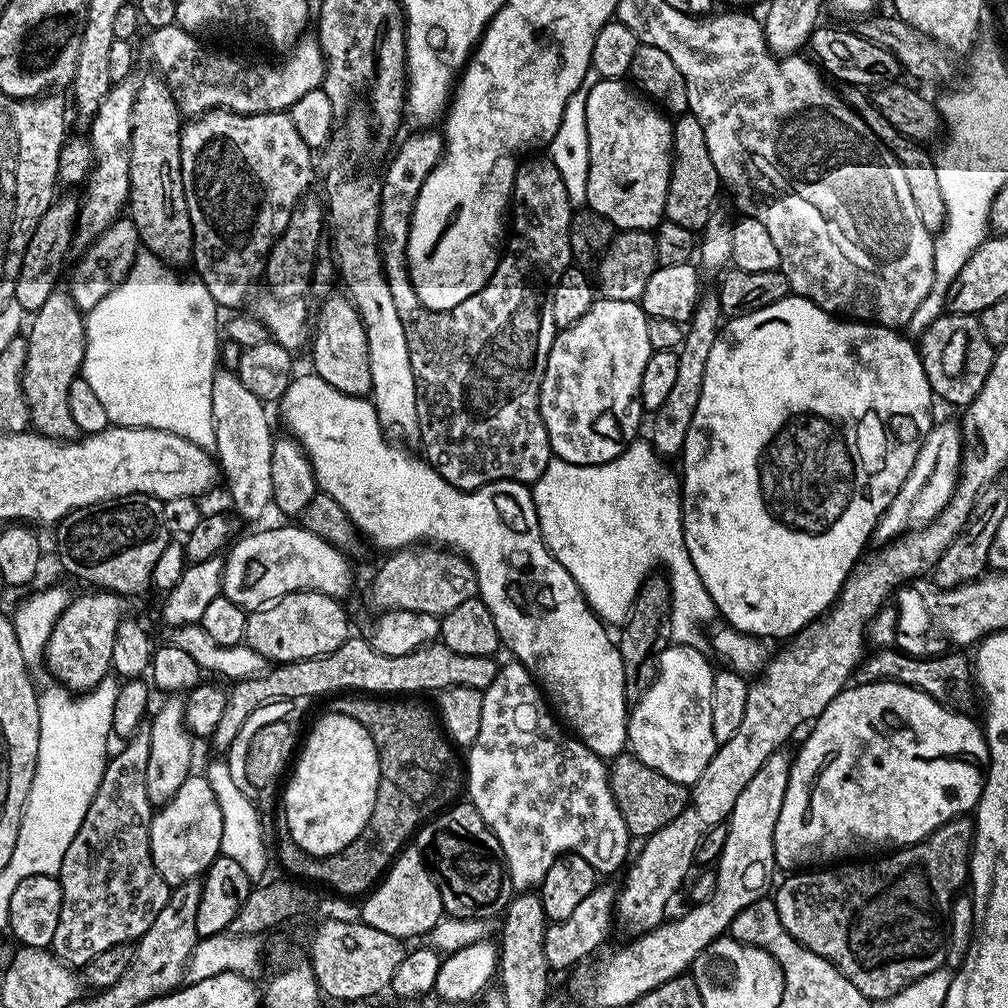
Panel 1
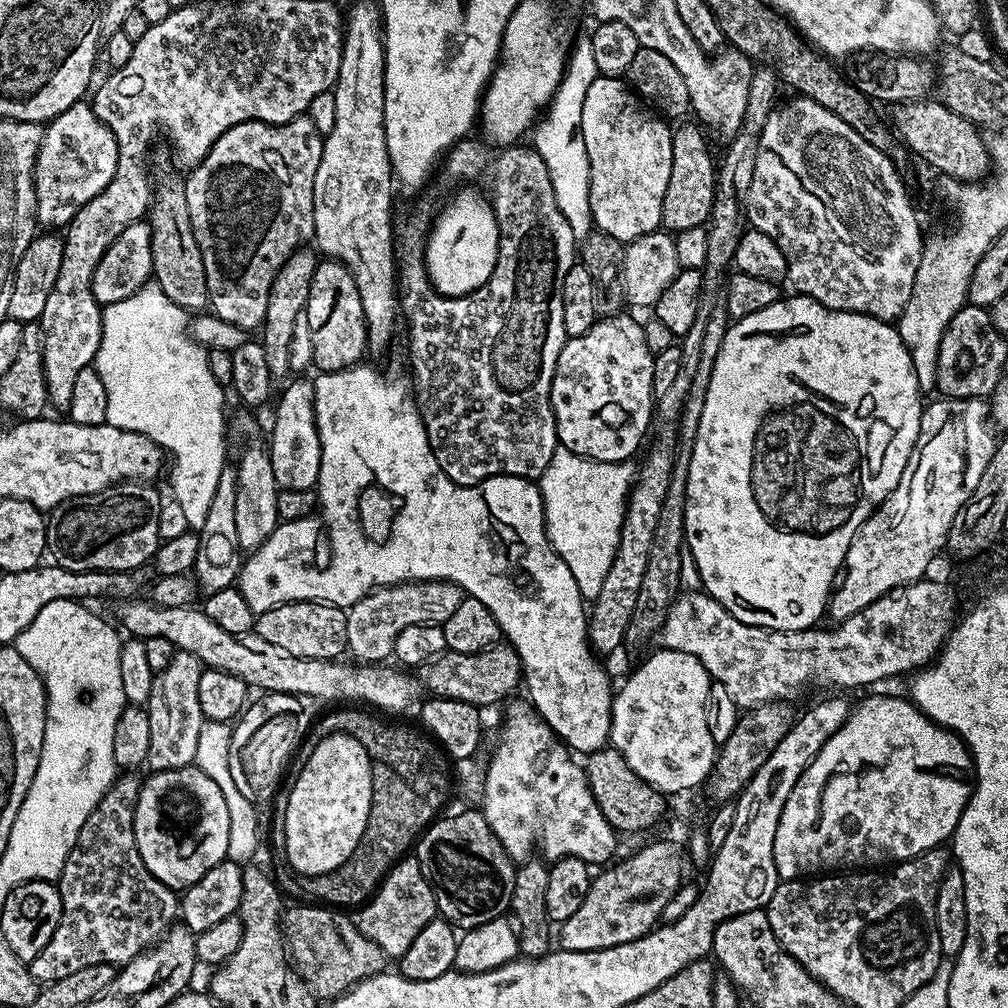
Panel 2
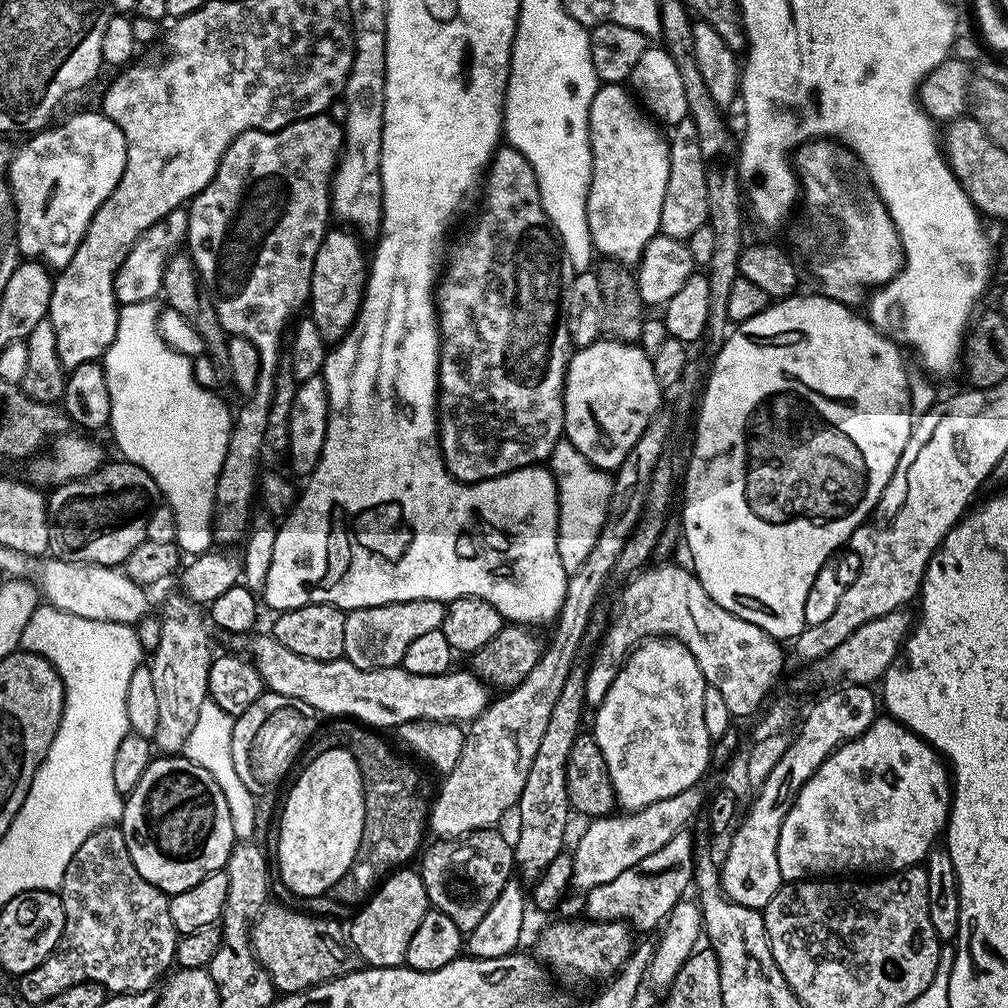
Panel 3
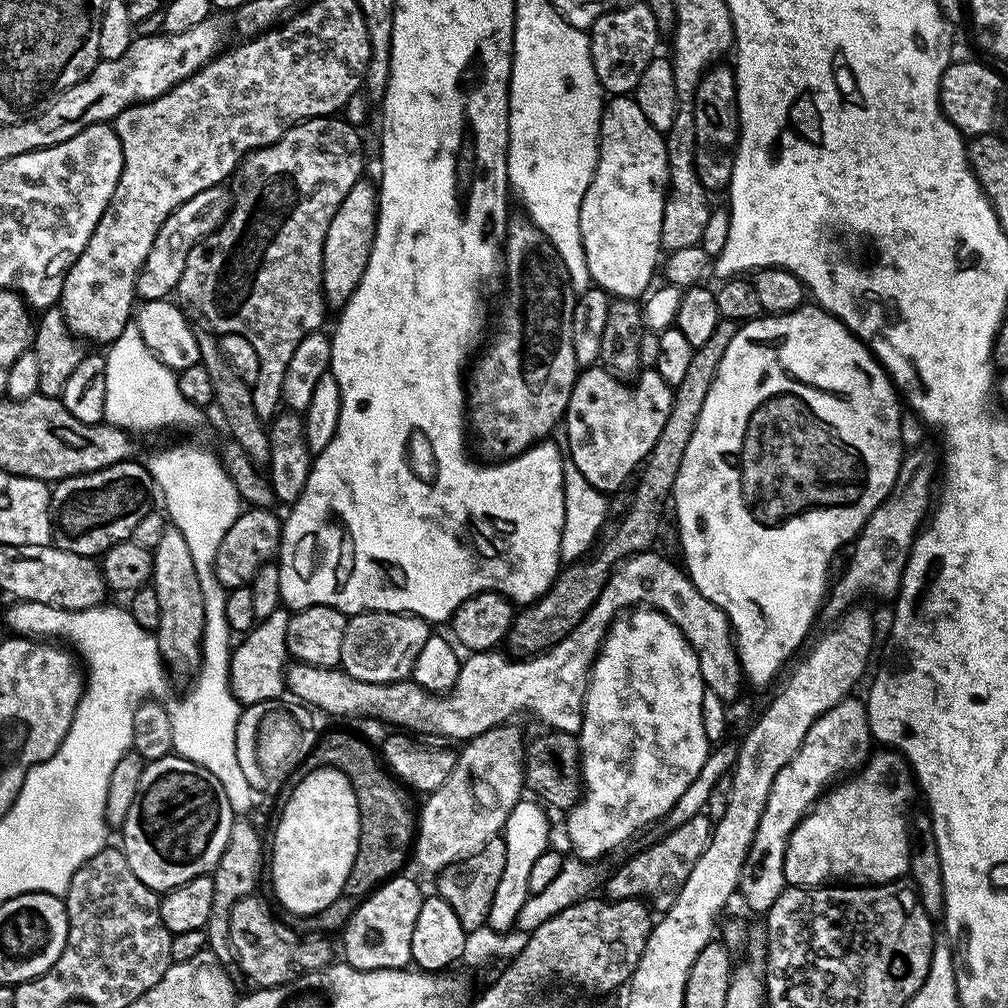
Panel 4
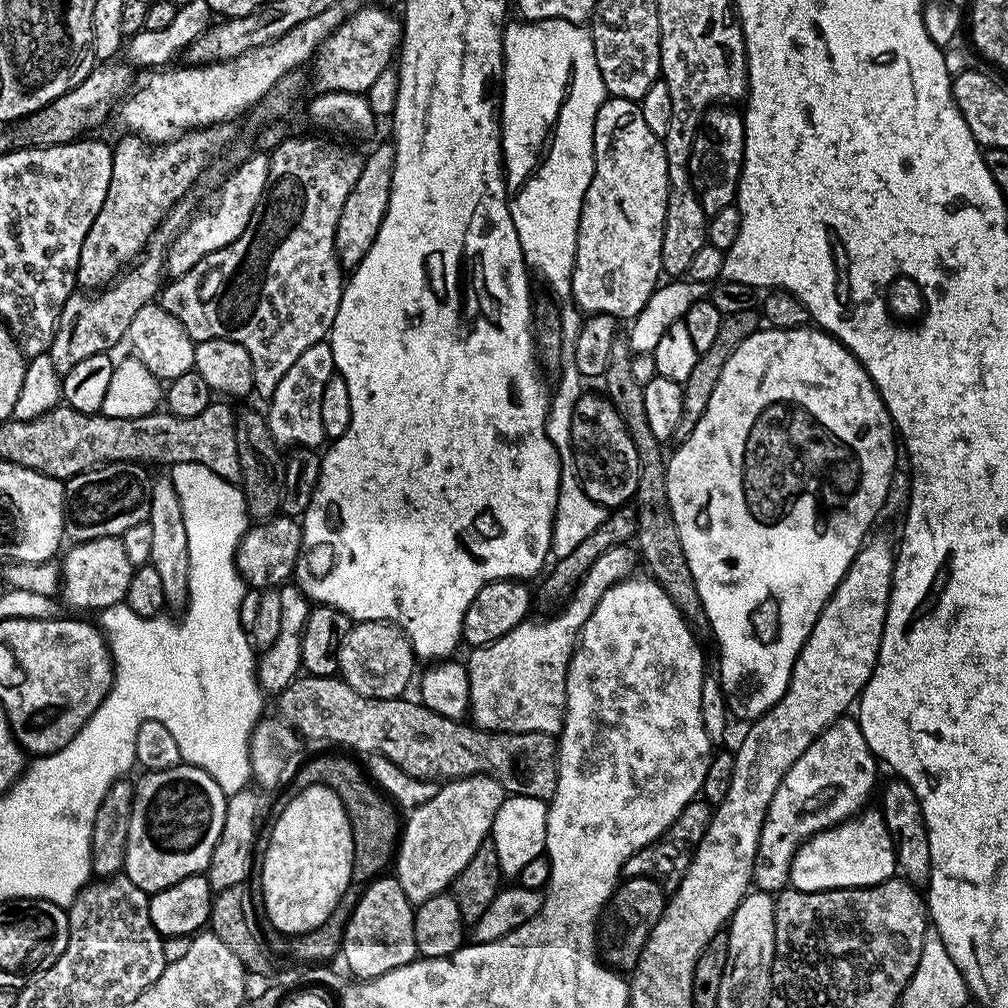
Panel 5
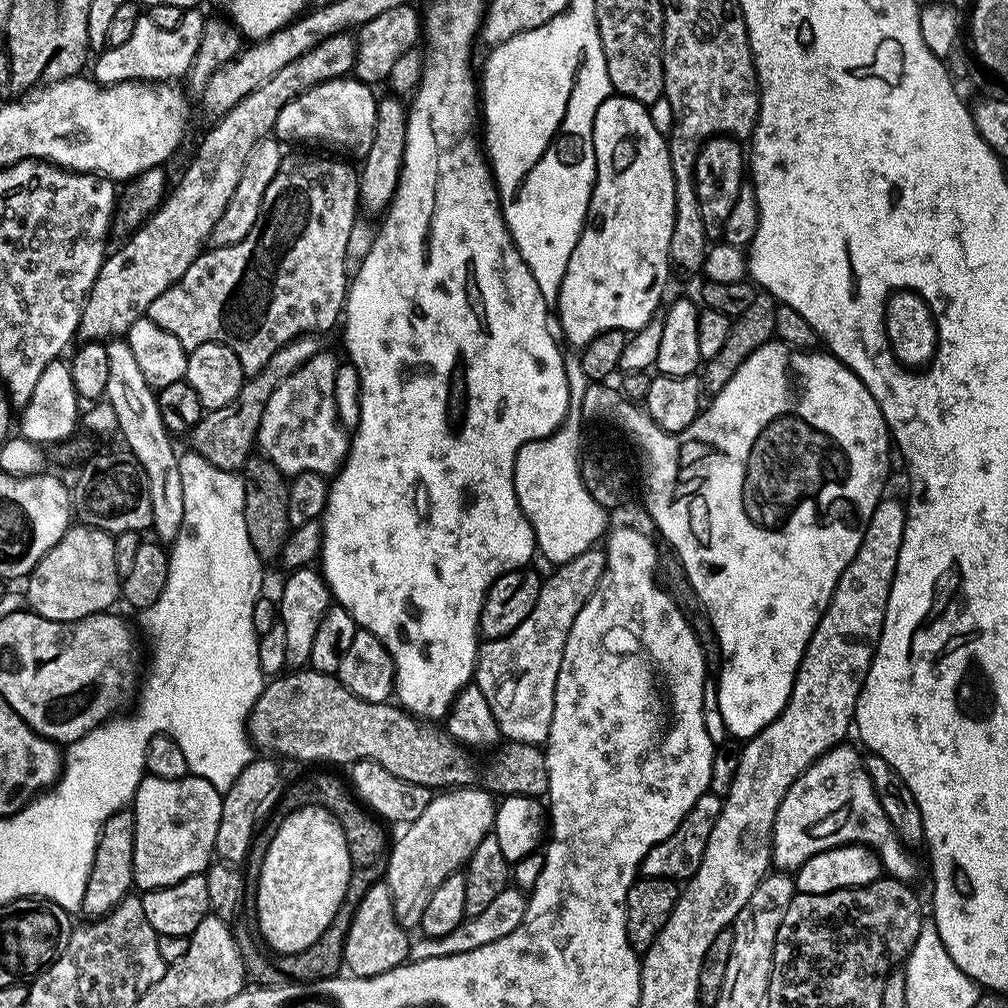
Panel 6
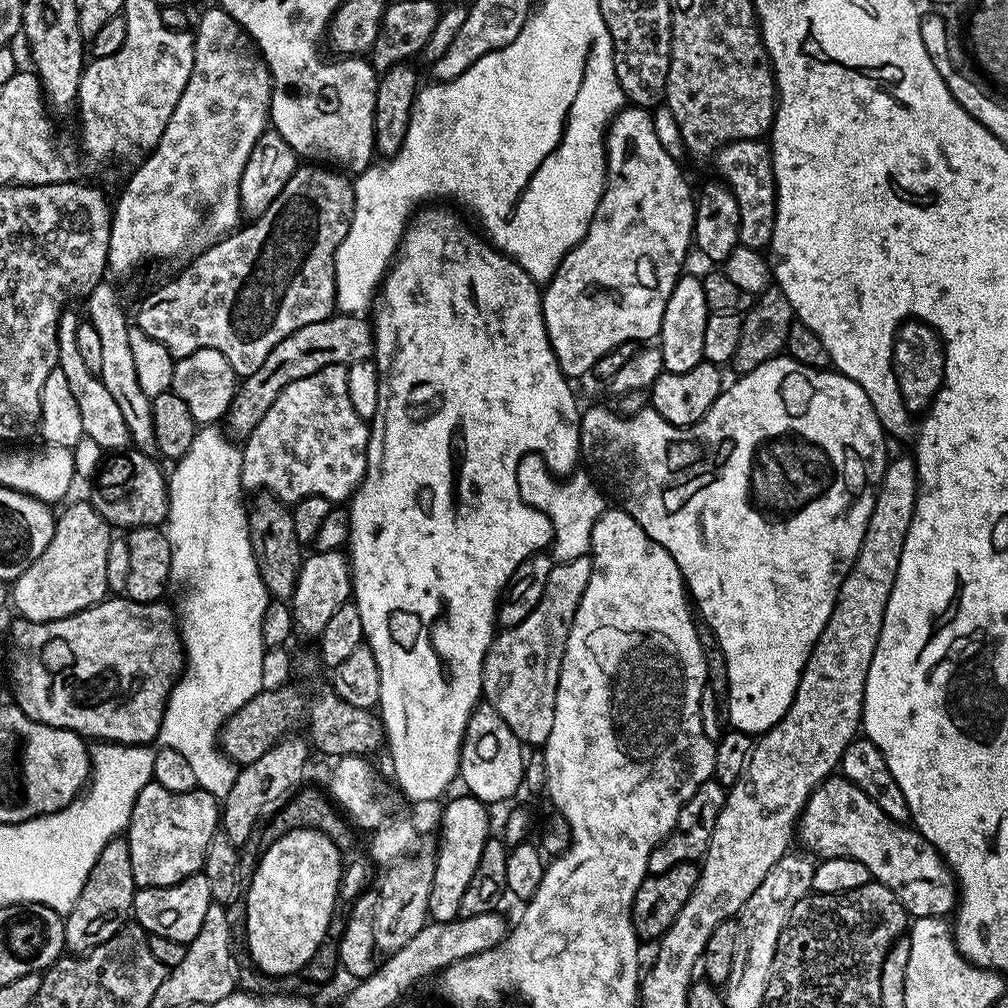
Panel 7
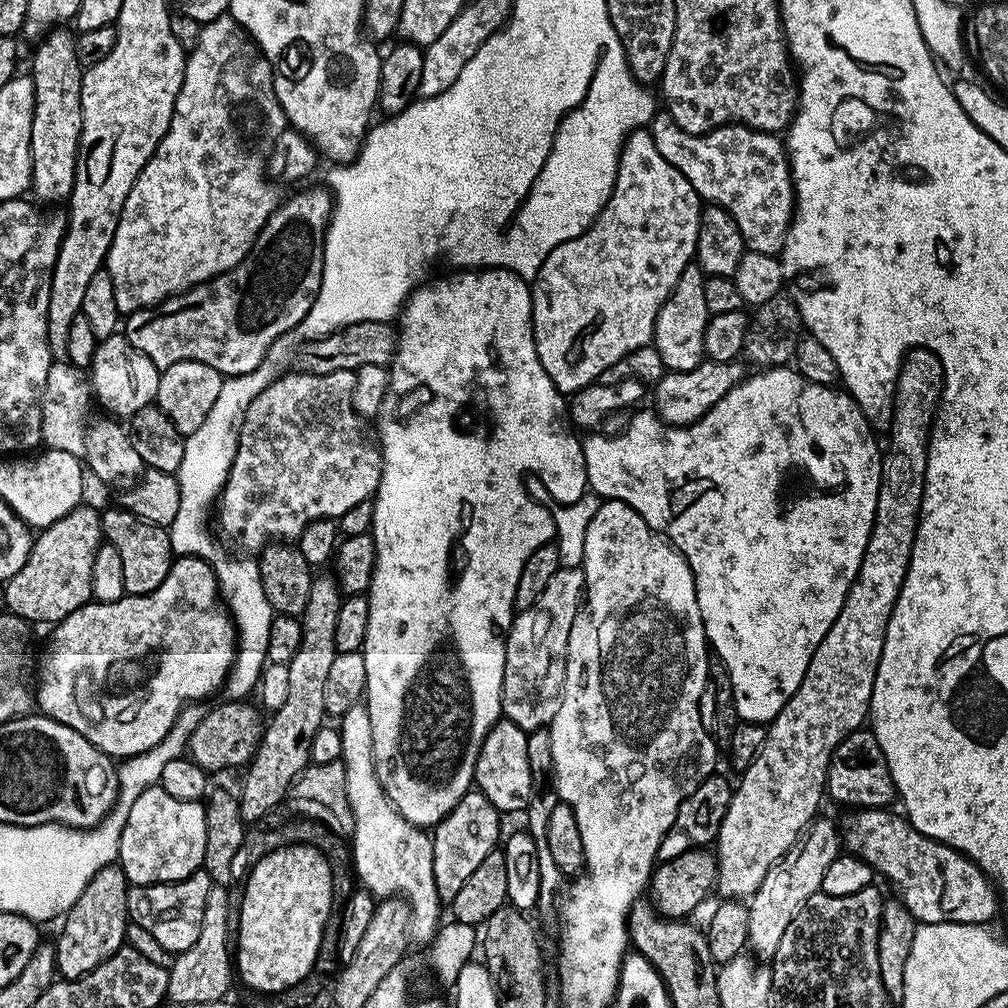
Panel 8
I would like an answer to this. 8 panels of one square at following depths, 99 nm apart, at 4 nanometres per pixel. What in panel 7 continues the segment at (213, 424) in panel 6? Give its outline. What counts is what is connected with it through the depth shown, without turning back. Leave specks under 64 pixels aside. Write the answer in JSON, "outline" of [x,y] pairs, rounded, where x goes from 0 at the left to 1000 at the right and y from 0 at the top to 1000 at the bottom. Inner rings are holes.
{"outline":[[[330,312],[319,319],[308,319],[308,323],[296,323],[292,331],[284,331],[268,351],[264,351],[264,359],[252,367],[252,371],[241,374],[237,378],[230,402],[226,404],[224,414],[225,428],[234,435],[244,435],[260,419],[264,407],[272,403],[272,395],[288,379],[296,379],[296,375],[308,375],[308,371],[315,371],[323,363],[368,357],[371,353],[371,325],[368,320],[361,318],[357,312]]]}

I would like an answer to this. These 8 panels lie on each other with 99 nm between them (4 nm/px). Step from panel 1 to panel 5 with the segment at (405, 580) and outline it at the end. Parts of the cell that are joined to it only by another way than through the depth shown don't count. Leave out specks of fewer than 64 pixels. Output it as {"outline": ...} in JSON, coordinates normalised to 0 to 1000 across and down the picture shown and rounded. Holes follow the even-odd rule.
{"outline":[[[359,615],[346,622],[339,637],[336,670],[363,692],[391,694],[404,688],[401,686],[408,675],[410,678],[413,659],[415,660],[413,647],[397,622],[386,619],[383,615]]]}

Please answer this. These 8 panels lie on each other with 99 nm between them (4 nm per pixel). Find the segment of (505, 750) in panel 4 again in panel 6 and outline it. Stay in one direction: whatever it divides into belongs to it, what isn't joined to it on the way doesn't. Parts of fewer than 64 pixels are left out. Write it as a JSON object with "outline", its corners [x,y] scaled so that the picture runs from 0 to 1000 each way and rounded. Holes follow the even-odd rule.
{"outline":[[[476,780],[440,784],[430,789],[427,800],[423,800],[416,812],[404,818],[398,824],[401,826],[391,833],[383,849],[383,876],[391,895],[391,907],[402,923],[416,918],[419,903],[423,903],[423,895],[427,895],[427,887],[438,879],[442,870],[457,864],[474,835],[489,824],[493,801],[489,787]]]}

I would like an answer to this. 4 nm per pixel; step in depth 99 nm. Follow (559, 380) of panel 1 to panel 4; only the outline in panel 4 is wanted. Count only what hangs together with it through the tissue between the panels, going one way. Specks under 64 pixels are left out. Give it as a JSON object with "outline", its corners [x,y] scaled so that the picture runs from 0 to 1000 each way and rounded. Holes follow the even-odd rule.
{"outline":[[[599,363],[578,366],[571,374],[558,418],[558,425],[563,428],[562,448],[565,459],[577,466],[585,482],[600,490],[611,490],[607,488],[613,487],[626,472],[628,475],[649,438],[653,438],[661,415],[665,415],[668,382],[662,381],[650,367],[636,368],[631,378],[626,385],[625,380]]]}

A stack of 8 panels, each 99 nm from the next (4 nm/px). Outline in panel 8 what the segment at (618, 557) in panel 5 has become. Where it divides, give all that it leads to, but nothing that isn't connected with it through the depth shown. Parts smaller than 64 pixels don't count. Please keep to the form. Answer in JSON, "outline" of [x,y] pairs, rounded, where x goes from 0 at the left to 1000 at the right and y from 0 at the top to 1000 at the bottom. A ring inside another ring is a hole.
{"outline":[[[558,562],[550,573],[546,573],[542,585],[538,585],[524,603],[513,606],[508,620],[502,624],[496,705],[499,713],[510,716],[519,726],[544,722],[554,708],[562,669],[565,621],[569,621],[569,613],[575,608],[579,589],[578,563]]]}

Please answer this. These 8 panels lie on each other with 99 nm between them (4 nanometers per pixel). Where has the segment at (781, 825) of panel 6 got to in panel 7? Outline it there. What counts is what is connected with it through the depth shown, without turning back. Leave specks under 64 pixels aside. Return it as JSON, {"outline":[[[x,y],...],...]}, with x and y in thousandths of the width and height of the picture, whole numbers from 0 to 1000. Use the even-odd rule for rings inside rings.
{"outline":[[[826,768],[815,775],[804,788],[800,800],[794,805],[792,833],[795,833],[803,846],[811,845],[817,853],[850,853],[859,859],[862,870],[868,876],[887,883],[887,891],[895,895],[902,910],[939,910],[950,896],[950,878],[944,862],[933,849],[928,839],[908,820],[883,812],[863,793],[846,774],[835,768]]]}

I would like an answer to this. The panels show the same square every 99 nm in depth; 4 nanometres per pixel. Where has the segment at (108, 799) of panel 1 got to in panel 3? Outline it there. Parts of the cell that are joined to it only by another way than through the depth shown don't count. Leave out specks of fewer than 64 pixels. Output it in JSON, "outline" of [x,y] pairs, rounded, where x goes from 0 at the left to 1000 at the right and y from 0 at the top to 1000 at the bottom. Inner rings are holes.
{"outline":[[[108,819],[93,823],[93,827],[89,827],[89,831],[85,831],[85,835],[81,835],[81,839],[77,839],[73,851],[69,851],[69,859],[65,859],[65,867],[60,876],[58,888],[63,900],[63,922],[58,931],[55,942],[42,955],[34,958],[34,962],[30,962],[24,968],[19,969],[18,976],[20,976],[20,984],[18,983],[18,988],[23,995],[25,992],[28,998],[34,998],[38,994],[46,994],[50,990],[54,990],[54,986],[62,986],[62,982],[69,982],[69,978],[77,978],[86,972],[94,976],[100,976],[104,982],[111,986],[121,984],[146,984],[152,979],[151,975],[159,967],[162,969],[172,959],[175,950],[177,926],[173,915],[169,915],[168,886],[157,883],[157,879],[145,875],[145,871],[141,871],[141,867],[137,867],[137,859],[133,859],[133,851],[129,851],[129,843],[125,843],[125,831],[117,819]]]}

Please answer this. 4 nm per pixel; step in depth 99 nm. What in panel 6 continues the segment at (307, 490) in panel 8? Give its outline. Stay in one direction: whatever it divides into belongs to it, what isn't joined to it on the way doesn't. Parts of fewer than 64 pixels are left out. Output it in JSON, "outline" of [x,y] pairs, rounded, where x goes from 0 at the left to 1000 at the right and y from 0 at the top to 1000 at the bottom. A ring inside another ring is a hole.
{"outline":[[[324,347],[315,348],[308,359],[292,367],[292,371],[268,391],[268,399],[264,399],[260,419],[254,428],[254,440],[257,451],[263,452],[282,472],[289,474],[301,468],[311,468],[328,474],[341,461],[347,433],[331,403],[334,364],[335,357]]]}

